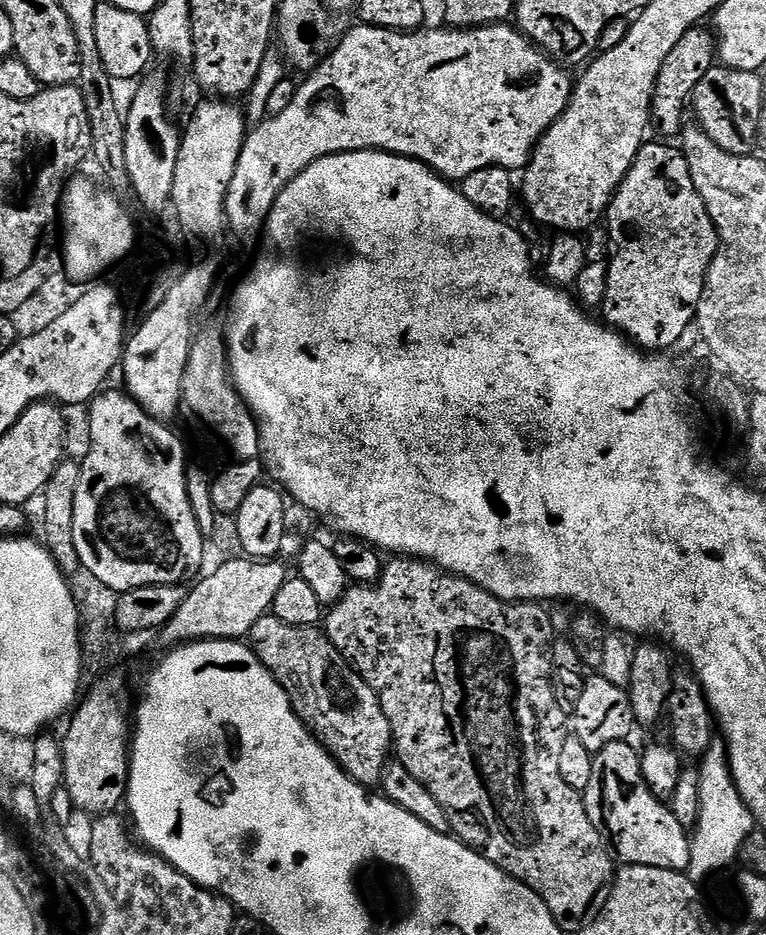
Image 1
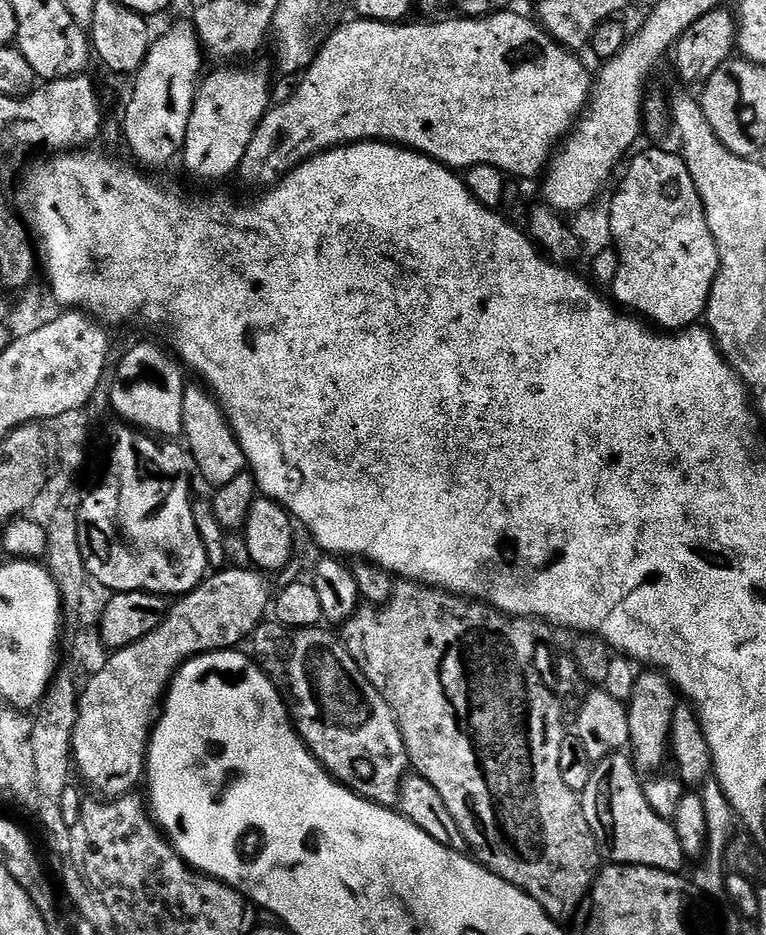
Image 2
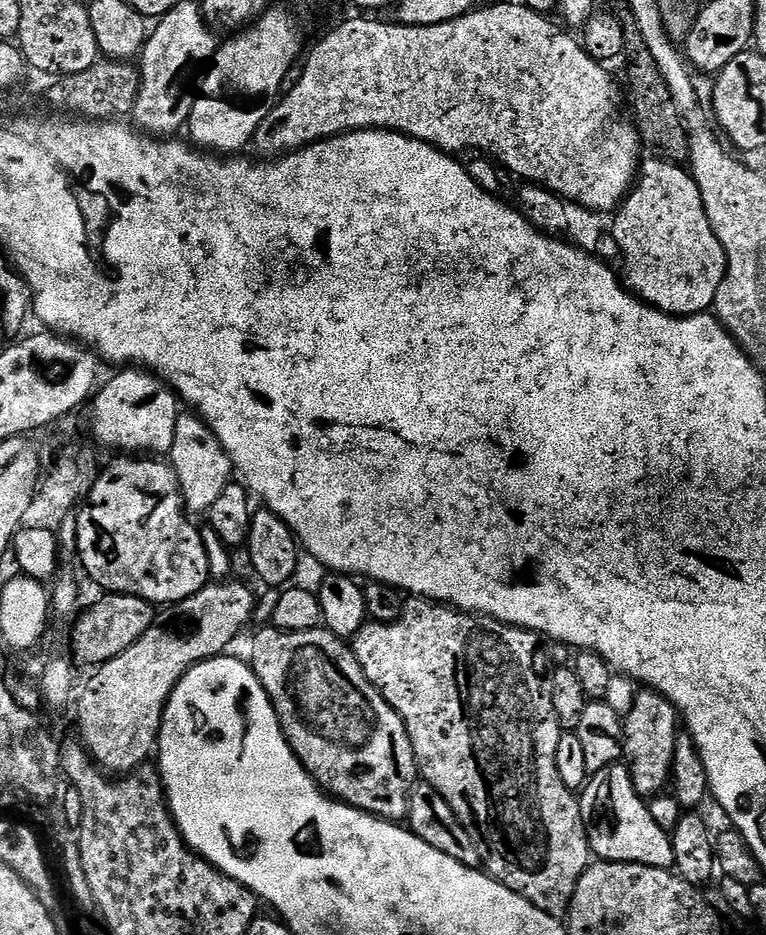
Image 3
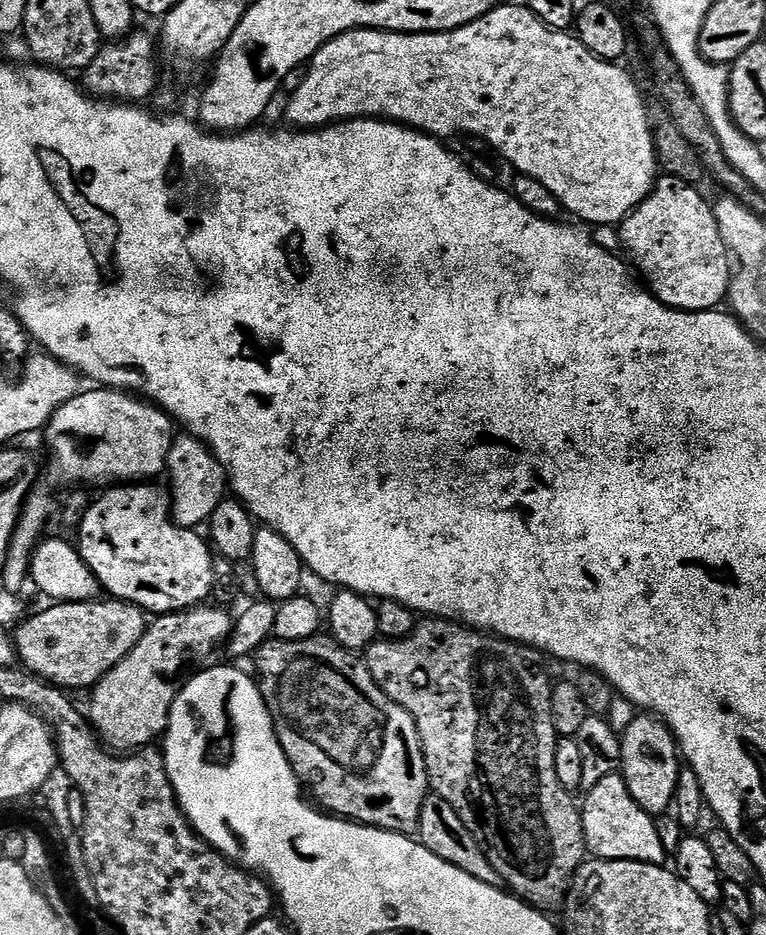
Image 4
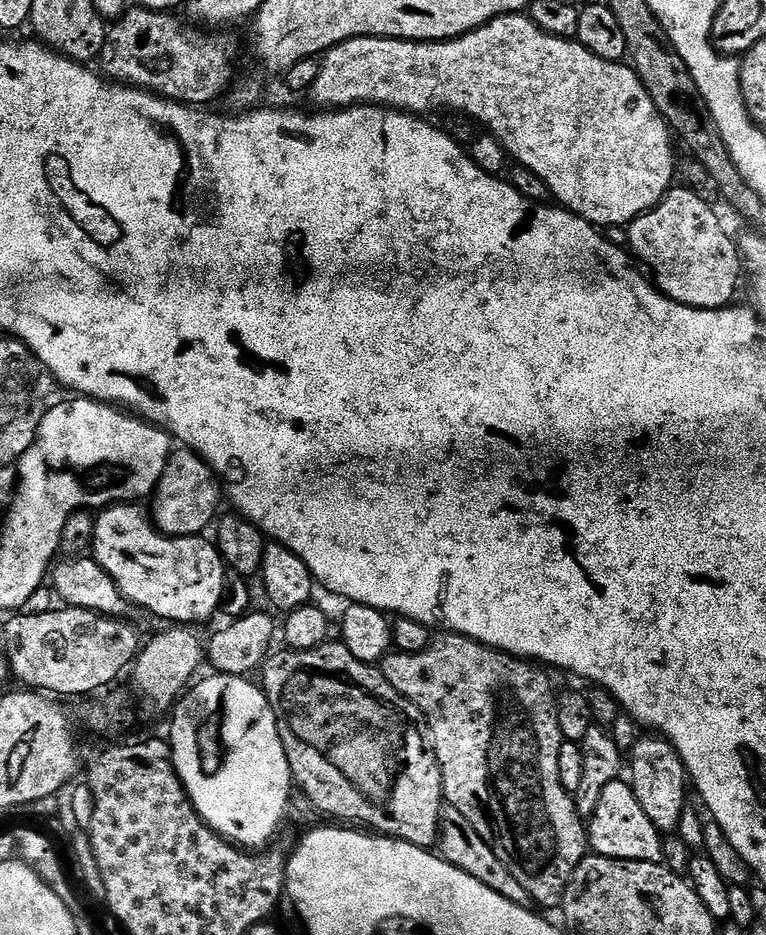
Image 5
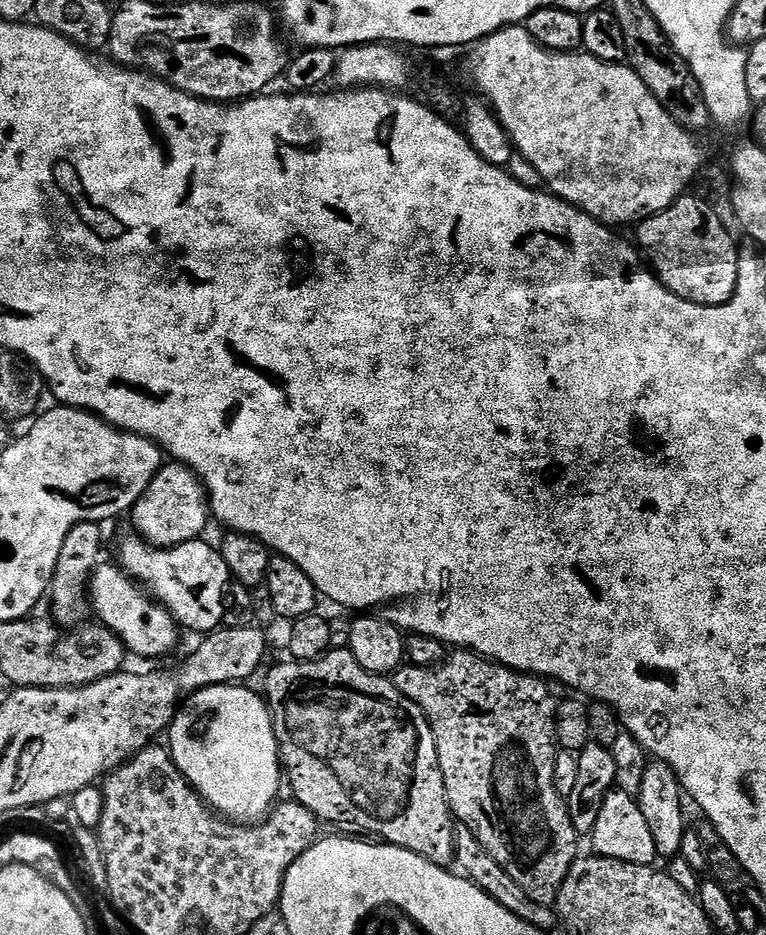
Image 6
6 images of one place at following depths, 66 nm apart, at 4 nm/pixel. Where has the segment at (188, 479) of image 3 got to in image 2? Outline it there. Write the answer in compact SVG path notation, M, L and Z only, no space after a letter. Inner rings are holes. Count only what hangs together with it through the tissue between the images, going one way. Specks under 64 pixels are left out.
M185 387L182 398L182 426L184 434L183 443L190 453L191 463L194 468L204 475L204 480L212 484L213 489L226 486L233 478L238 478L248 468L248 459L237 442L234 430L229 426L228 419L220 409L220 404L207 387Z

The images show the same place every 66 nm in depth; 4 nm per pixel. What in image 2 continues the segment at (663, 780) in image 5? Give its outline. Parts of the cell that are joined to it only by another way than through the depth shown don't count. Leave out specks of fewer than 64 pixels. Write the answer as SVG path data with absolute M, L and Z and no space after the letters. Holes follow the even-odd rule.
M644 670L637 675L634 682L634 694L627 701L628 721L630 722L630 742L628 748L637 772L656 774L670 756L672 723L674 710L678 703L678 693L667 676L659 670Z

